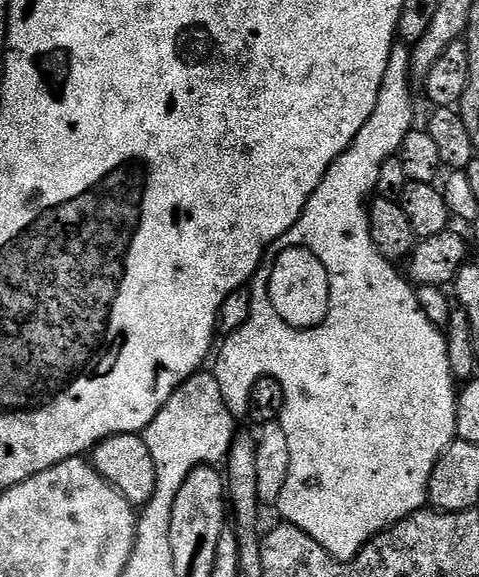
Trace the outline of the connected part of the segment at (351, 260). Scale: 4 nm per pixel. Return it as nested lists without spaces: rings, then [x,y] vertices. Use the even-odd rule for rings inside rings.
[[[396,41],[391,46],[389,65],[385,65],[385,77],[381,81],[381,89],[377,93],[377,105],[373,105],[373,113],[369,113],[369,121],[365,121],[365,125],[361,125],[357,137],[353,137],[351,144],[327,166],[327,172],[321,181],[321,185],[317,185],[313,197],[309,197],[309,201],[299,218],[303,223],[303,229],[289,229],[287,231],[303,235],[303,251],[313,253],[315,261],[325,271],[327,285],[325,285],[325,306],[321,311],[323,319],[317,320],[312,327],[294,327],[286,319],[286,314],[273,313],[271,309],[265,311],[265,316],[249,315],[249,321],[253,321],[255,325],[249,325],[249,321],[245,321],[245,325],[241,325],[241,329],[237,329],[222,340],[222,343],[224,342],[223,348],[221,348],[221,343],[218,348],[218,351],[220,350],[219,360],[216,361],[215,368],[213,368],[217,385],[221,385],[221,389],[225,393],[231,393],[227,395],[227,405],[232,409],[240,409],[239,407],[247,409],[250,405],[250,397],[247,393],[233,395],[231,391],[239,391],[242,387],[250,389],[256,385],[257,381],[261,381],[263,376],[275,378],[283,387],[284,409],[281,422],[289,437],[289,477],[285,477],[285,489],[281,489],[277,510],[283,514],[282,518],[286,522],[293,524],[305,533],[309,533],[309,537],[313,537],[313,541],[317,541],[317,545],[321,545],[321,549],[328,551],[334,559],[344,561],[355,559],[359,550],[375,536],[380,535],[383,531],[388,531],[390,527],[397,525],[405,517],[424,510],[428,506],[427,491],[434,467],[445,453],[445,449],[449,449],[449,445],[455,442],[457,438],[455,434],[457,405],[459,404],[457,380],[449,369],[446,334],[440,328],[435,327],[433,321],[429,321],[429,317],[425,317],[425,313],[415,296],[416,288],[402,274],[399,276],[395,272],[396,264],[380,253],[377,245],[373,245],[373,237],[371,236],[369,200],[376,194],[375,186],[377,185],[377,177],[381,174],[381,165],[398,156],[405,137],[416,126],[415,107],[411,104],[411,82],[413,82],[411,52],[412,48],[402,41]]]

